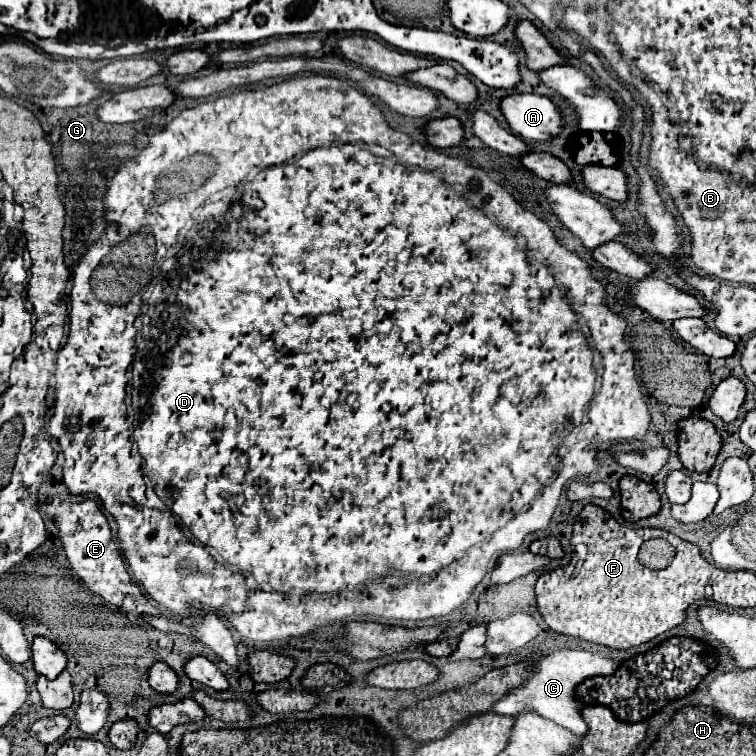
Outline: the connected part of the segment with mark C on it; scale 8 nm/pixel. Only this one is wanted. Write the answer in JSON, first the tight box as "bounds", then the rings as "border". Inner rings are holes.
{"bounds":[493,651,617,737],"border":[[[555,651],[547,657],[541,657],[533,669],[533,673],[529,673],[527,681],[523,687],[513,689],[507,697],[503,697],[501,701],[497,701],[497,705],[493,707],[495,713],[503,713],[503,715],[521,715],[521,713],[539,713],[541,717],[569,729],[571,733],[585,737],[587,735],[587,725],[583,721],[581,709],[583,705],[577,701],[575,697],[575,689],[577,685],[581,685],[585,679],[589,677],[605,677],[605,675],[613,675],[617,669],[617,665],[601,655],[593,655],[589,651]]]}

